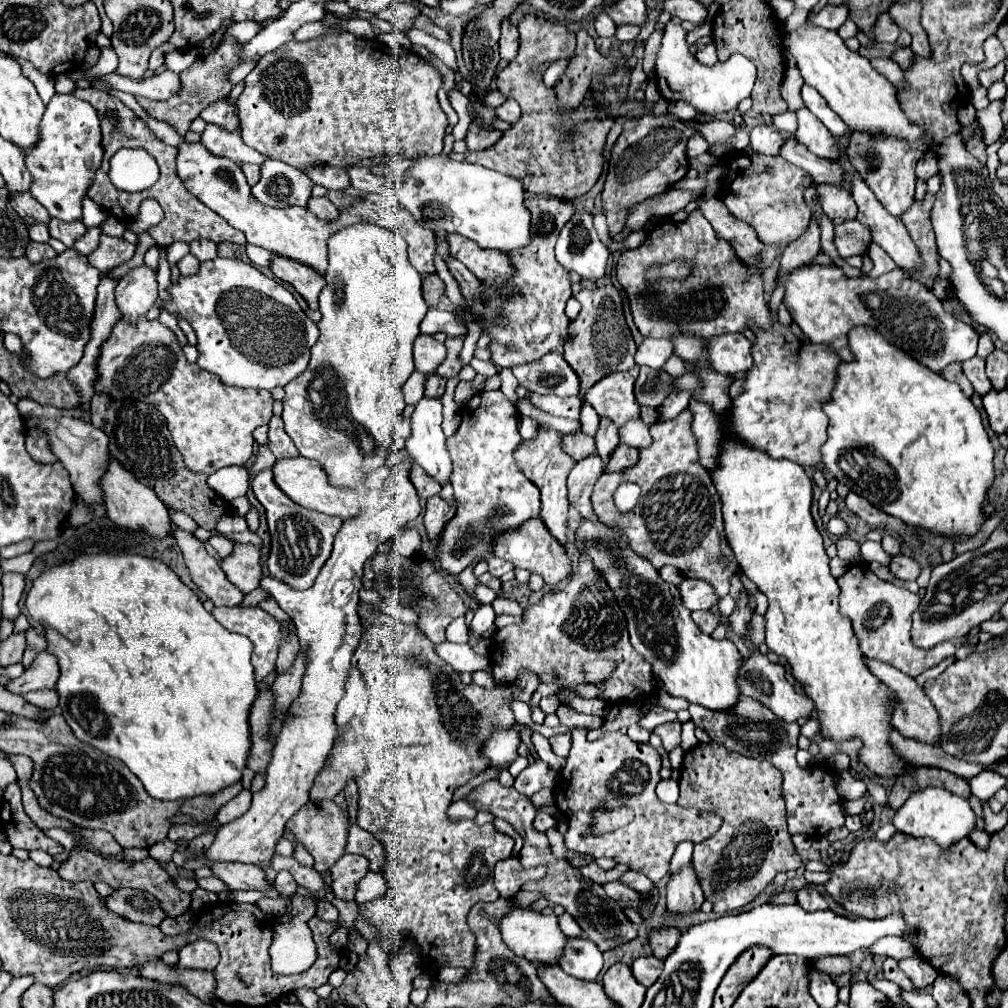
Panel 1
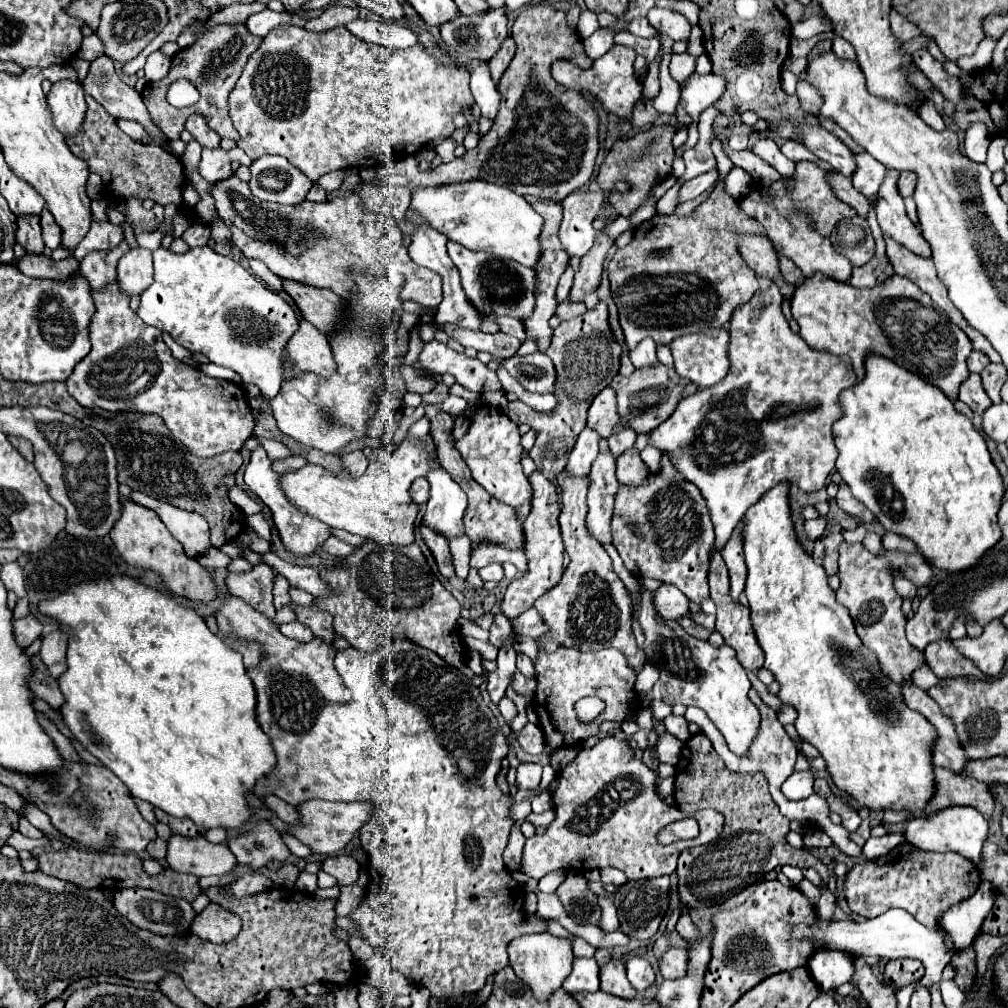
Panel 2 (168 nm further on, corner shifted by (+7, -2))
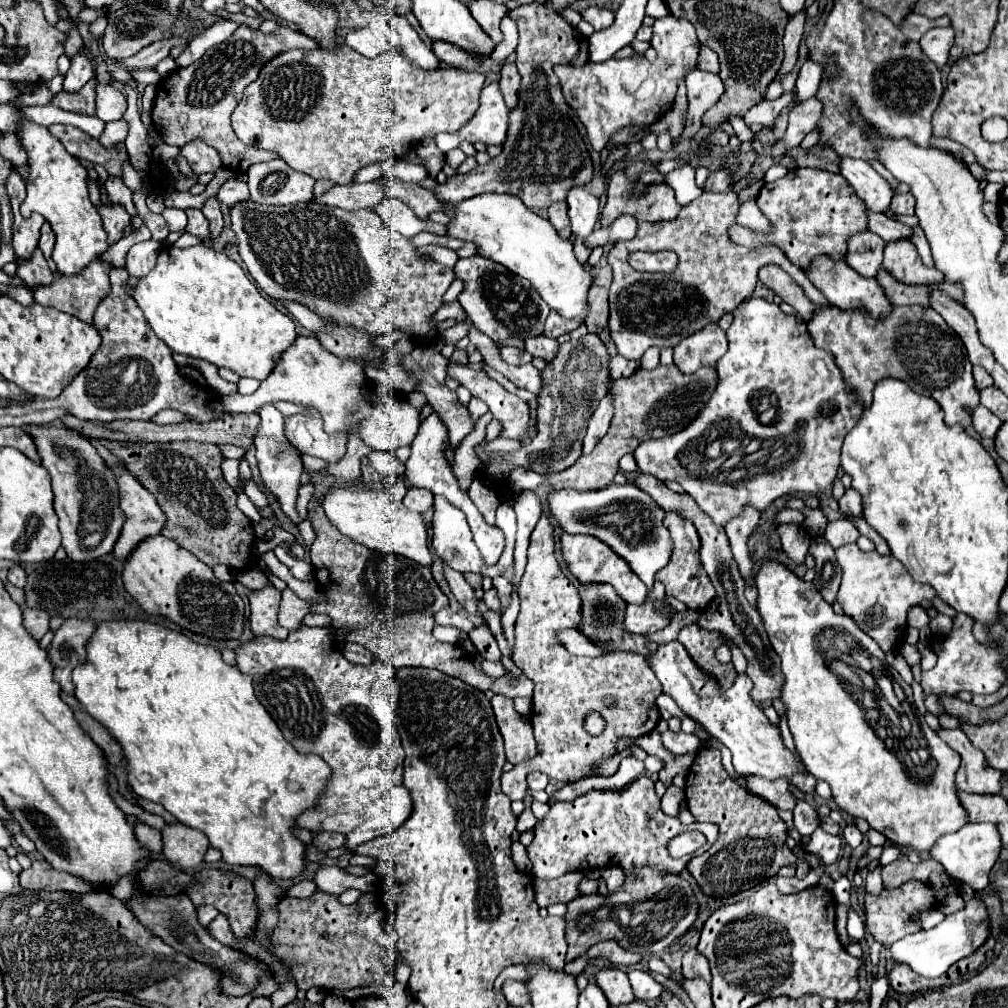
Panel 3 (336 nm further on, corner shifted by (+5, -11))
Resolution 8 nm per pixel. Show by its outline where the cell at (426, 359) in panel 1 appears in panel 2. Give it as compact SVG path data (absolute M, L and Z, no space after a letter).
M430 341L422 347L418 355L418 363L422 369L434 373L434 375L444 375L450 373L456 377L460 385L464 385L470 391L494 391L502 389L496 371L490 371L484 363L478 359L470 359L464 353L456 353L444 343Z

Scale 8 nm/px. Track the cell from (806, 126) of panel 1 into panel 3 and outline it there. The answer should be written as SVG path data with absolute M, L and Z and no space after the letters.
M842 158L840 174L848 180L854 192L866 202L872 212L886 212L894 196L890 184L864 160Z

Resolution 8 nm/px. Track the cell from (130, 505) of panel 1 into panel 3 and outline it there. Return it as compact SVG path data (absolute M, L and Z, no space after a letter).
M164 536L138 544L124 564L124 586L146 614L168 618L180 628L212 640L238 640L244 632L246 604L232 582L220 582L212 568Z

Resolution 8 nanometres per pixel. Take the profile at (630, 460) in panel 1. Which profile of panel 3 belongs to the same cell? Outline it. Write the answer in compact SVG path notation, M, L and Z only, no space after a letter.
M642 474L640 478L636 478L636 486L642 488L644 492L648 492L650 496L654 496L654 500L658 500L658 504L666 510L666 512L678 512L678 516L684 516L684 520L692 520L692 524L696 526L696 532L700 536L700 560L704 564L704 570L708 572L718 598L720 598L720 608L716 614L710 614L708 618L700 618L698 626L706 628L706 630L718 630L728 634L738 648L744 652L746 660L748 660L748 670L746 674L752 678L754 682L754 690L752 690L752 698L758 702L764 700L778 700L780 698L780 690L782 690L782 670L780 670L780 660L778 654L772 650L772 644L766 636L766 630L762 626L762 618L758 614L758 610L754 606L750 606L750 602L744 596L746 590L746 582L742 580L742 574L738 572L738 564L734 564L734 556L730 552L730 542L728 536L724 532L724 528L718 528L710 516L706 516L706 512L702 512L698 508L698 504L694 502L692 496L686 494L676 494L672 492L662 480L650 476L650 474Z

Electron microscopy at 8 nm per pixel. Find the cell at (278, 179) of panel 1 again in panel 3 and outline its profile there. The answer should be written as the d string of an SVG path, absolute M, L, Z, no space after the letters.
M284 160L260 162L248 170L250 196L258 204L298 204L312 200L314 178L292 170Z

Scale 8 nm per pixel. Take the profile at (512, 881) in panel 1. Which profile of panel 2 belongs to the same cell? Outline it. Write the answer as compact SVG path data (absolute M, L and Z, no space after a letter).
M602 737L594 747L582 747L578 755L558 773L554 789L554 809L556 819L546 829L544 835L540 835L540 841L526 841L522 861L518 871L526 873L528 877L540 879L550 871L566 869L566 871L588 871L588 869L602 869L602 867L616 867L626 873L630 881L636 879L652 879L662 875L672 875L676 871L676 859L682 849L692 845L704 845L716 839L724 825L724 815L720 815L714 809L702 809L696 811L696 821L700 825L700 835L692 841L676 841L670 845L662 845L658 841L660 829L666 825L680 821L682 813L664 803L656 795L656 775L654 771L642 763L642 759L636 759L634 749L626 743L622 737Z

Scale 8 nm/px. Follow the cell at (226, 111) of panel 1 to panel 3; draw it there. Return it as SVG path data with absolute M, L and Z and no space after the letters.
M192 140L186 146L182 146L180 156L188 160L188 164L196 174L208 174L208 172L216 174L222 166L218 152L208 144L204 144L202 140Z

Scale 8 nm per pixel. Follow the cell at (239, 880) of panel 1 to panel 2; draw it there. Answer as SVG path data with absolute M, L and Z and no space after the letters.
M172 835L168 843L170 851L166 861L172 871L192 873L196 877L204 875L222 877L230 875L238 867L236 857L228 851L228 847L224 847L224 843L214 845L204 837L186 839L180 835Z

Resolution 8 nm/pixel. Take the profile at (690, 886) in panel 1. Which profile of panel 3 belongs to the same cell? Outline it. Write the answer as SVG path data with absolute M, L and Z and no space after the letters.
M688 950L684 954L684 960L682 960L682 974L684 978L702 978L706 982L712 980L710 976L710 968L708 968L708 960L698 952L698 950Z

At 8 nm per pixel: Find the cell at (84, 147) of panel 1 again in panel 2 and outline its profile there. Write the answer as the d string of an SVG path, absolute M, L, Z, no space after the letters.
M58 81L52 85L50 93L46 95L48 109L52 113L56 129L64 137L76 137L82 133L84 117L86 117L86 101L84 101L84 89L76 81Z

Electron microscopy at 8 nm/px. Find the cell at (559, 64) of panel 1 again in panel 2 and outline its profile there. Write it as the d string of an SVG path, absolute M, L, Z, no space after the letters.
M598 29L594 35L584 39L584 51L590 59L602 57L614 45L614 31L612 29Z

